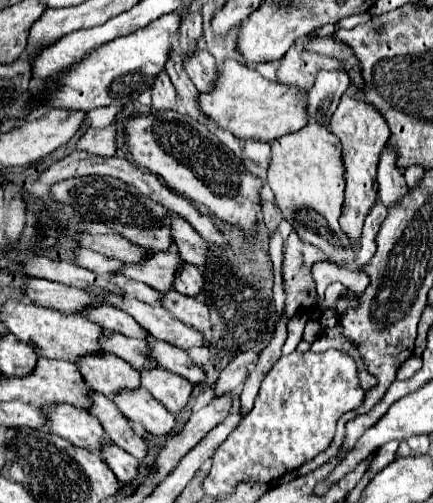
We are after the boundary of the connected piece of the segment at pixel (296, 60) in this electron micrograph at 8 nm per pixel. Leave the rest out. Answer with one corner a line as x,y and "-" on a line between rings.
299,39
279,61
277,79
285,85
295,85
299,89
309,91
313,87
315,75
321,69
343,69
337,59
315,55
305,51
305,43

